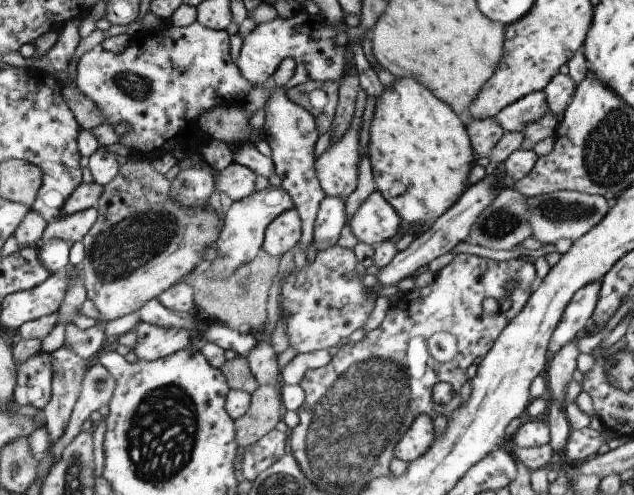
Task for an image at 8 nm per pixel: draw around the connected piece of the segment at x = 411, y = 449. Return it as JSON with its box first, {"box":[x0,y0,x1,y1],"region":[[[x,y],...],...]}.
{"box":[394,415,436,462],"region":[[[418,415],[408,433],[400,439],[396,445],[394,455],[397,459],[406,462],[420,460],[428,449],[432,448],[432,443],[436,441],[436,431],[434,431],[434,419],[430,415]]]}

